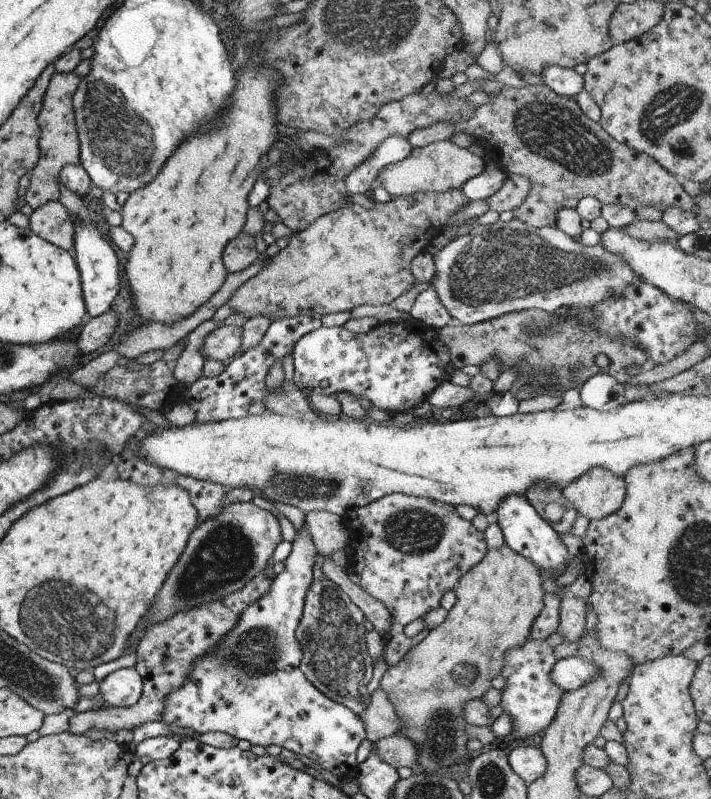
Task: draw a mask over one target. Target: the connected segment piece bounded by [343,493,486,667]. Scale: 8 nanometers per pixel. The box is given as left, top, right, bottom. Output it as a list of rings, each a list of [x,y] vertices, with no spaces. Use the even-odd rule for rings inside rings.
[[[403,493],[382,496],[365,506],[351,509],[344,514],[344,525],[348,530],[348,542],[344,547],[350,571],[359,575],[359,586],[370,597],[375,597],[391,614],[391,624],[387,638],[382,646],[382,660],[389,667],[409,652],[420,640],[427,636],[423,628],[412,637],[403,633],[403,628],[421,618],[425,612],[439,606],[441,596],[459,582],[459,578],[471,570],[485,556],[486,544],[484,534],[478,532],[470,521],[461,518],[454,506],[435,502],[429,498],[416,497]]]

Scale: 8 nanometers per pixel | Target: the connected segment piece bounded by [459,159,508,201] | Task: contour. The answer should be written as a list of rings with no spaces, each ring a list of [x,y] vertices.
[[[489,159],[485,162],[483,172],[469,178],[459,189],[469,201],[485,200],[501,188],[501,184],[505,182],[507,175],[495,162]]]

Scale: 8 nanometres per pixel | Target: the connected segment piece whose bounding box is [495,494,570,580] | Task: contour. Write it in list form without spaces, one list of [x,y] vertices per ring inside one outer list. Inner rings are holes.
[[[509,494],[507,497],[501,498],[501,502],[496,505],[495,514],[504,544],[513,552],[530,560],[536,568],[541,568],[547,574],[547,578],[554,580],[555,576],[565,568],[570,556],[563,542],[548,523],[548,519],[540,516],[535,508],[529,505],[523,494]]]

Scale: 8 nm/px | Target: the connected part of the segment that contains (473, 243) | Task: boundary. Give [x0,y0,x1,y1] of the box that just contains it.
[431,218,643,325]

